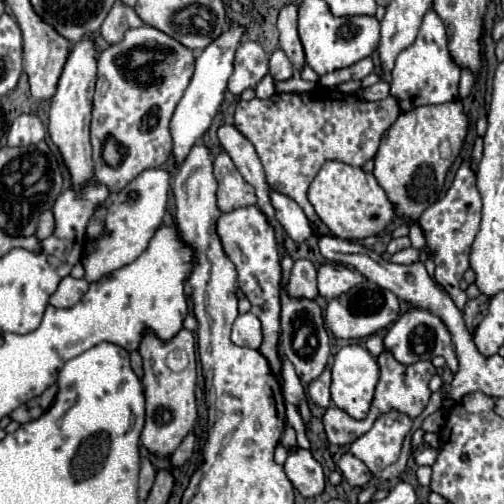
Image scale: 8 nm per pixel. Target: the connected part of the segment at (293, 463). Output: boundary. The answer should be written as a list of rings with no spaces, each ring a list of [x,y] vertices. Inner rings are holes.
[[[292,426],[284,428],[280,444],[288,450],[284,462],[284,472],[292,486],[306,498],[318,496],[324,490],[324,472],[322,466],[312,458],[310,450],[304,450],[296,442],[296,432]]]

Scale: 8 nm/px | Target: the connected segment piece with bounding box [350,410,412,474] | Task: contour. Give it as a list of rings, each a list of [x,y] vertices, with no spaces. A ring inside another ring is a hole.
[[[390,410],[378,416],[374,426],[350,444],[350,452],[360,458],[372,470],[372,474],[376,474],[398,460],[410,426],[412,420],[406,414]]]

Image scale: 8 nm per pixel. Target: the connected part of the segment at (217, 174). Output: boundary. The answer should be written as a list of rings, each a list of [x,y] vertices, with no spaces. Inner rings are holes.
[[[220,152],[214,158],[214,178],[218,182],[220,212],[232,212],[236,208],[256,204],[254,188],[240,176],[226,152]]]

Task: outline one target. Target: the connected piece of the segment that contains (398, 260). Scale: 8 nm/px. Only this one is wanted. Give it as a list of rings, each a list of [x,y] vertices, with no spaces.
[[[406,248],[406,250],[390,256],[390,262],[394,262],[394,264],[414,264],[416,260],[418,260],[418,250],[414,250],[414,248]]]

